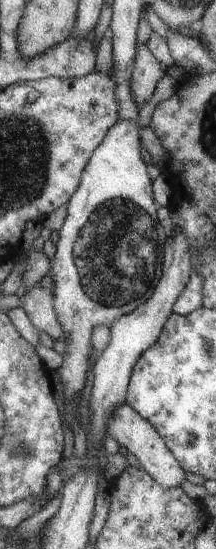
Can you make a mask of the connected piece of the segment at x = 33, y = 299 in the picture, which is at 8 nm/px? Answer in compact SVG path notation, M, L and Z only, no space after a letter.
M44 285L33 286L25 290L21 298L21 307L29 321L40 331L47 333L53 341L62 339L62 329L52 304L52 293Z

